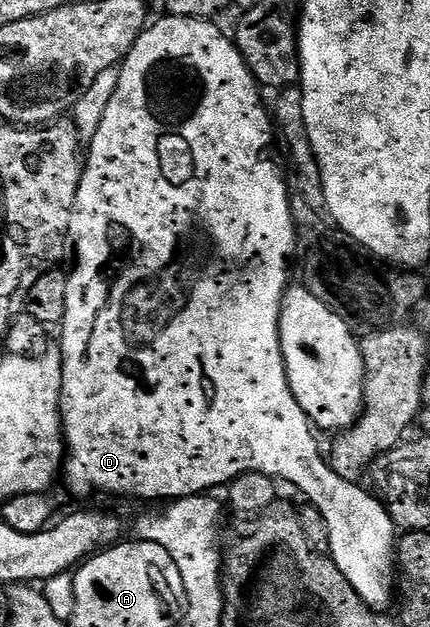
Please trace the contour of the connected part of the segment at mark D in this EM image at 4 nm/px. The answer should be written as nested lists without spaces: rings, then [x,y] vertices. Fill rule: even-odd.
[[[162,16],[162,21],[157,21],[148,26],[145,32],[141,34],[136,43],[131,47],[124,61],[119,68],[121,74],[115,87],[115,95],[111,95],[111,103],[107,103],[107,111],[103,111],[103,119],[99,123],[99,131],[95,131],[92,141],[88,142],[89,157],[84,158],[81,171],[81,182],[77,192],[77,205],[73,209],[73,228],[71,230],[72,240],[77,245],[77,266],[73,273],[68,274],[67,283],[67,311],[65,318],[61,321],[59,332],[61,332],[61,345],[59,352],[61,354],[61,370],[63,371],[63,387],[61,388],[61,424],[63,426],[63,436],[65,439],[65,448],[67,456],[63,462],[64,476],[69,476],[69,485],[77,493],[114,493],[117,497],[138,497],[141,501],[161,501],[168,502],[170,499],[178,497],[196,497],[198,495],[208,494],[210,491],[217,491],[220,487],[228,486],[230,481],[240,477],[242,473],[262,473],[268,477],[276,479],[278,482],[286,481],[289,485],[294,485],[303,496],[306,497],[308,504],[318,509],[319,513],[327,521],[327,531],[330,532],[330,549],[328,556],[333,558],[333,562],[343,571],[343,579],[355,587],[359,599],[367,603],[378,611],[388,610],[389,604],[395,601],[395,546],[399,540],[395,532],[395,526],[389,510],[372,492],[368,493],[365,489],[360,489],[357,481],[349,481],[346,477],[340,477],[329,464],[326,454],[321,453],[317,446],[317,441],[313,438],[315,434],[314,426],[309,420],[309,416],[299,407],[295,395],[289,386],[287,371],[285,370],[285,360],[281,354],[281,304],[285,298],[286,291],[291,287],[289,281],[289,264],[293,261],[293,256],[298,256],[299,246],[297,244],[297,228],[293,225],[293,212],[291,211],[291,192],[285,186],[285,181],[281,178],[281,173],[277,170],[277,165],[271,158],[265,157],[265,152],[269,149],[269,144],[275,137],[275,121],[265,110],[265,105],[261,102],[262,90],[259,88],[257,80],[253,78],[253,72],[249,70],[249,65],[245,61],[245,56],[237,50],[237,42],[232,36],[229,37],[215,25],[212,20],[201,20],[199,18],[171,17]]]

